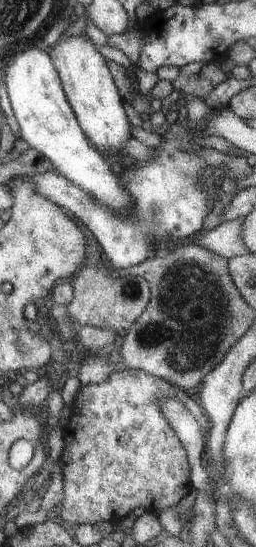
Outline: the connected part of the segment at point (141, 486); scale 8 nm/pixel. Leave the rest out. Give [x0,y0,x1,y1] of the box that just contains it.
[51,367,209,524]

